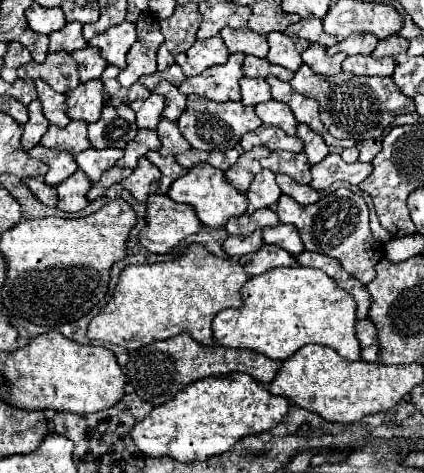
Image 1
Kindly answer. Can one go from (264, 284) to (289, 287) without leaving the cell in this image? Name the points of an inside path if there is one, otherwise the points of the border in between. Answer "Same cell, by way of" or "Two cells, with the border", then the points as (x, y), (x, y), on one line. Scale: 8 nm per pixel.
Same cell, by way of (276, 285)

